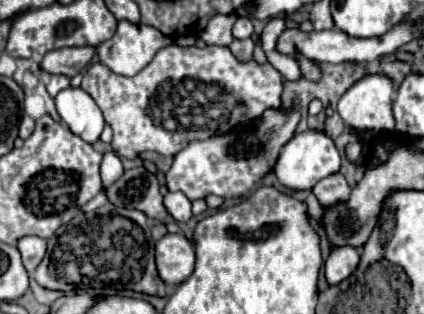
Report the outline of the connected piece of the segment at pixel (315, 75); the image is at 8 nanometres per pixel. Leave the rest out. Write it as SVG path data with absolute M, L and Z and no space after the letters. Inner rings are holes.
M297 54L295 58L299 62L299 68L301 68L301 74L303 74L305 80L309 80L309 82L319 82L321 80L321 68L319 68L317 62L305 58L303 54Z

